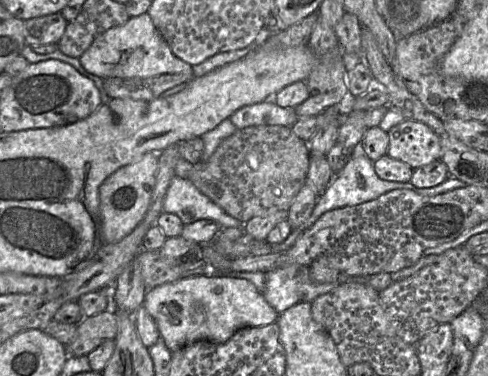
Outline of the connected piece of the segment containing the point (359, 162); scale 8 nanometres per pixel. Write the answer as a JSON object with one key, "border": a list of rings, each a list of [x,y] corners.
{"border":[[[360,144],[357,148],[350,150],[350,156],[346,165],[339,173],[334,175],[330,185],[327,187],[325,192],[319,196],[310,217],[300,227],[293,229],[291,232],[295,232],[299,229],[301,229],[301,231],[305,231],[306,229],[310,228],[322,214],[328,211],[345,206],[356,206],[358,204],[369,202],[393,190],[411,190],[419,195],[431,197],[449,192],[454,189],[463,188],[466,185],[467,184],[463,181],[452,176],[448,176],[445,181],[430,188],[418,188],[414,186],[410,181],[396,182],[383,180],[376,174],[373,161],[368,158]]]}

